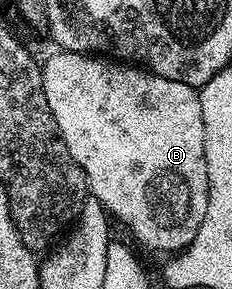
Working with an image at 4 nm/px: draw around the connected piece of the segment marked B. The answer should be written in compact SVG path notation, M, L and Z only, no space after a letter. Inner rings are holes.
M61 50L55 53L42 64L44 98L48 98L48 110L52 110L72 158L84 170L89 195L102 203L117 223L127 224L144 247L180 253L196 238L208 210L210 187L198 92L184 82L160 78L155 72L113 58Z

